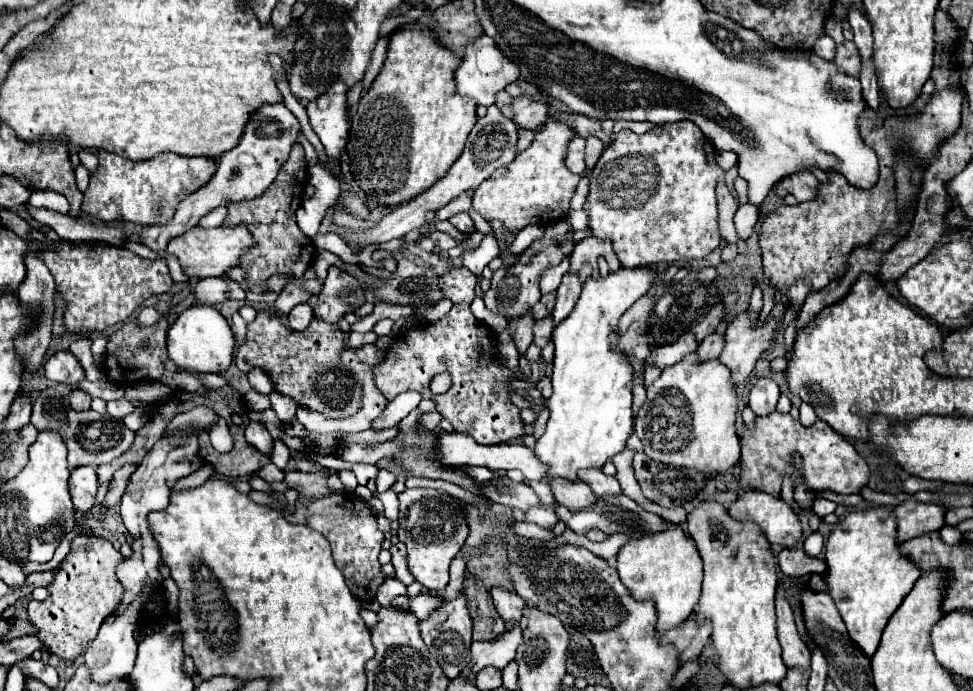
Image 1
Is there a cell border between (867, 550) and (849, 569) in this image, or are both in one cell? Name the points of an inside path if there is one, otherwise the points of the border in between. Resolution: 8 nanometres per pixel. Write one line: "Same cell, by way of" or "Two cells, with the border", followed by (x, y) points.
Same cell, by way of (848, 559)

